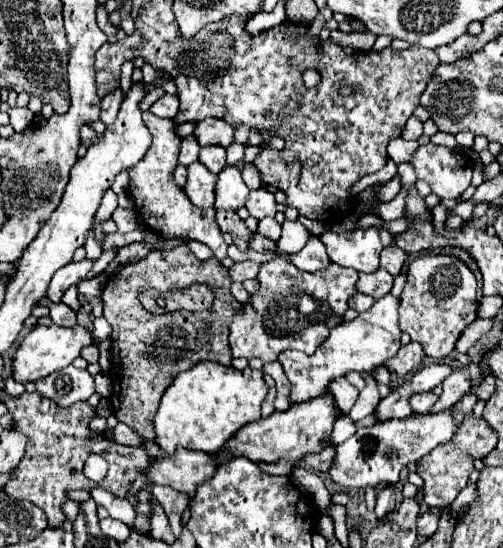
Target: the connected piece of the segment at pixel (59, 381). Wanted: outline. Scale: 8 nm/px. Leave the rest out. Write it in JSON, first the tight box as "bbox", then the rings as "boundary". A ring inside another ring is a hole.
{"bbox":[36,365,94,407],"boundary":[[[68,365],[62,371],[54,371],[46,379],[40,379],[36,383],[36,391],[66,407],[86,401],[94,393],[94,377],[88,371]]]}

